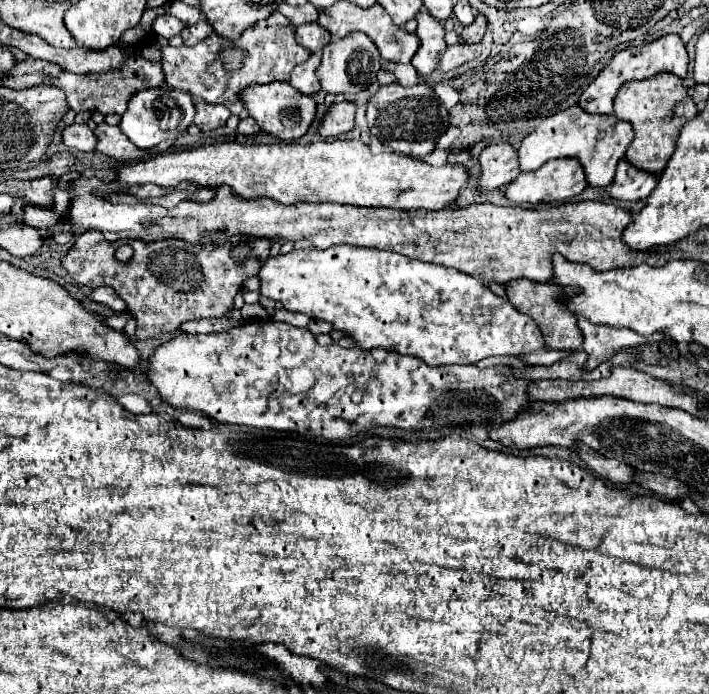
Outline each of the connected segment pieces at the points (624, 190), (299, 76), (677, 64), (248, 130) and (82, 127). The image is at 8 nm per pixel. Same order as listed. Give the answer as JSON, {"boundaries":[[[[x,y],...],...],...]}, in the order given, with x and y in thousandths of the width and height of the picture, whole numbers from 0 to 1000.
{"boundaries":[[[[876,228],[876,233],[870,236],[870,251],[867,251],[867,259],[865,259],[859,277],[867,288],[901,291],[901,288],[910,288],[921,277],[924,265],[927,265],[924,251],[901,245],[893,236],[887,236],[887,231]]],[[[441,75],[433,89],[419,92],[413,98],[408,121],[413,127],[419,127],[425,135],[444,135],[450,130],[450,115],[444,110],[444,101],[447,101],[450,89],[453,89],[453,75]]],[[[938,49],[927,55],[918,63],[910,63],[904,69],[882,69],[870,75],[862,89],[845,104],[845,110],[828,124],[828,130],[817,141],[817,153],[834,164],[865,164],[865,144],[870,138],[870,130],[887,118],[887,115],[910,115],[924,110],[927,104],[946,104],[961,112],[969,110],[969,92],[972,81],[966,72],[963,58],[955,49]]],[[[343,164],[343,167],[340,167],[340,176],[337,176],[334,190],[337,190],[337,193],[343,193],[343,196],[354,196],[354,193],[362,193],[362,190],[365,190],[365,182],[362,182],[362,176],[360,176],[354,167]]],[[[100,179],[89,187],[89,207],[114,219],[131,219],[137,210],[137,196],[123,179]]]]}

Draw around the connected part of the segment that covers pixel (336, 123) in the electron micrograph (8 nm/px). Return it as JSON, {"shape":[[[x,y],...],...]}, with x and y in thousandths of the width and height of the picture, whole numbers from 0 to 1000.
{"shape":[[[484,144],[472,147],[464,156],[456,176],[450,179],[450,193],[456,199],[475,199],[478,193],[498,187],[498,182],[501,182],[501,147]]]}

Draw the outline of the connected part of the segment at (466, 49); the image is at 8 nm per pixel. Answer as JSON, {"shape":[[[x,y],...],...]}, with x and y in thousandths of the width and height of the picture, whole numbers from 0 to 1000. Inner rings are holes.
{"shape":[[[647,61],[647,63],[639,63],[633,66],[625,81],[622,81],[622,89],[619,89],[619,98],[625,104],[633,104],[633,101],[642,101],[645,95],[673,84],[678,78],[678,63],[656,63],[656,61]]]}

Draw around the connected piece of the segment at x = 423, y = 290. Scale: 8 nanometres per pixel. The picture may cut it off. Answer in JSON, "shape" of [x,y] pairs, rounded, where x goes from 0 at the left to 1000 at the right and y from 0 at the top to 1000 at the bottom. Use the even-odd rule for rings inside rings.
{"shape":[[[464,354],[458,360],[447,360],[447,357],[430,357],[430,360],[410,360],[405,366],[394,366],[388,372],[377,372],[368,392],[368,424],[394,435],[399,444],[405,447],[416,447],[416,450],[427,450],[441,461],[458,461],[470,470],[470,476],[484,478],[487,484],[498,487],[504,493],[506,501],[512,504],[526,504],[526,501],[543,501],[549,507],[560,507],[560,510],[577,510],[577,513],[588,513],[594,516],[599,524],[605,527],[628,527],[628,524],[673,524],[678,516],[687,513],[735,513],[735,510],[749,510],[755,504],[766,504],[769,501],[769,490],[766,481],[757,470],[757,464],[752,464],[752,458],[735,452],[715,429],[704,429],[698,427],[678,403],[653,395],[647,389],[639,386],[628,386],[628,383],[611,383],[602,378],[588,378],[580,372],[566,372],[566,366],[543,366],[543,360],[515,360],[506,354]]]}

